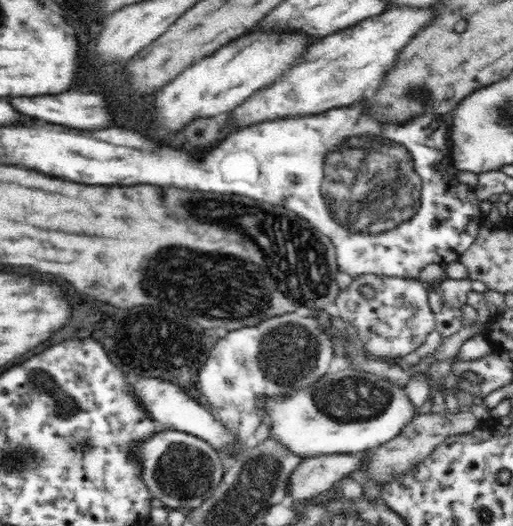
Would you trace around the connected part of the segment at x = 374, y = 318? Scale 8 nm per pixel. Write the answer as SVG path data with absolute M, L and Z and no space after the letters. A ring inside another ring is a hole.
M373 273L362 274L351 279L346 289L340 289L334 300L339 316L349 320L355 326L358 338L368 350L376 356L407 356L421 344L425 344L427 336L435 330L435 314L432 314L431 305L428 303L428 290L419 279L405 279L395 276L375 275ZM370 284L375 290L373 298L367 299L359 292L359 287Z

